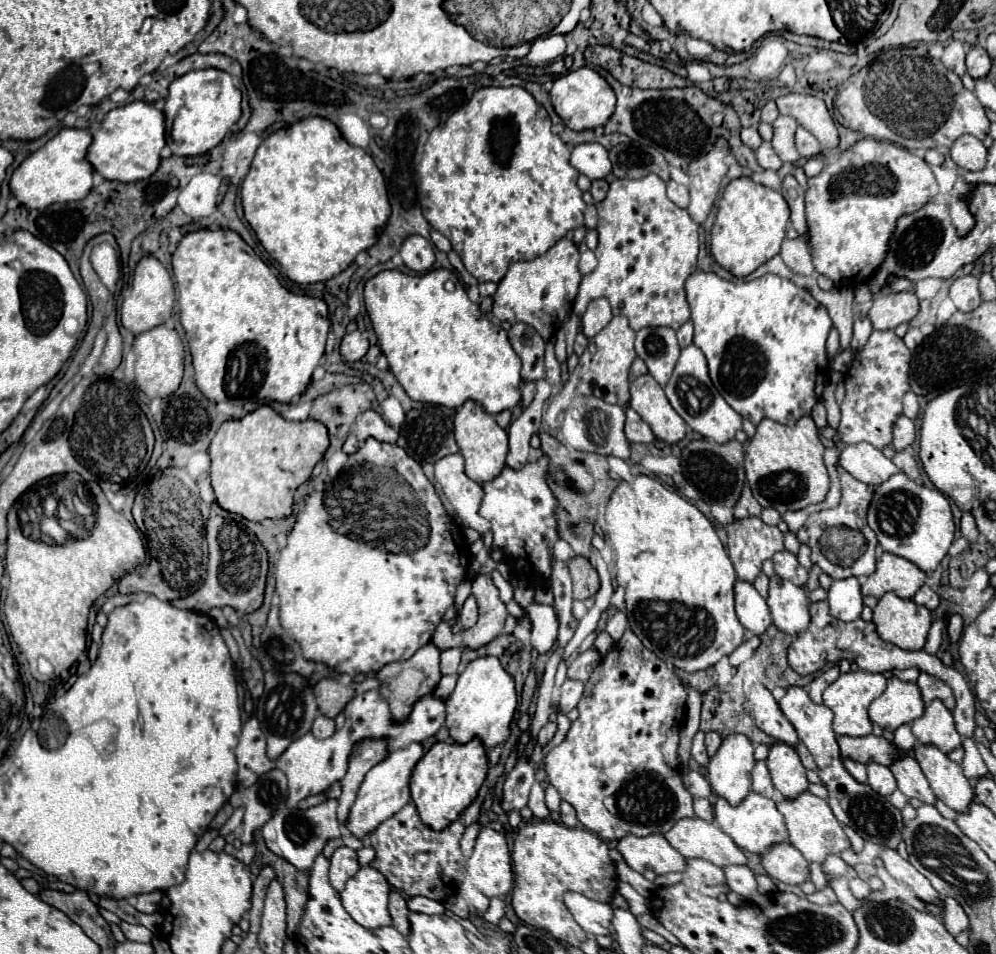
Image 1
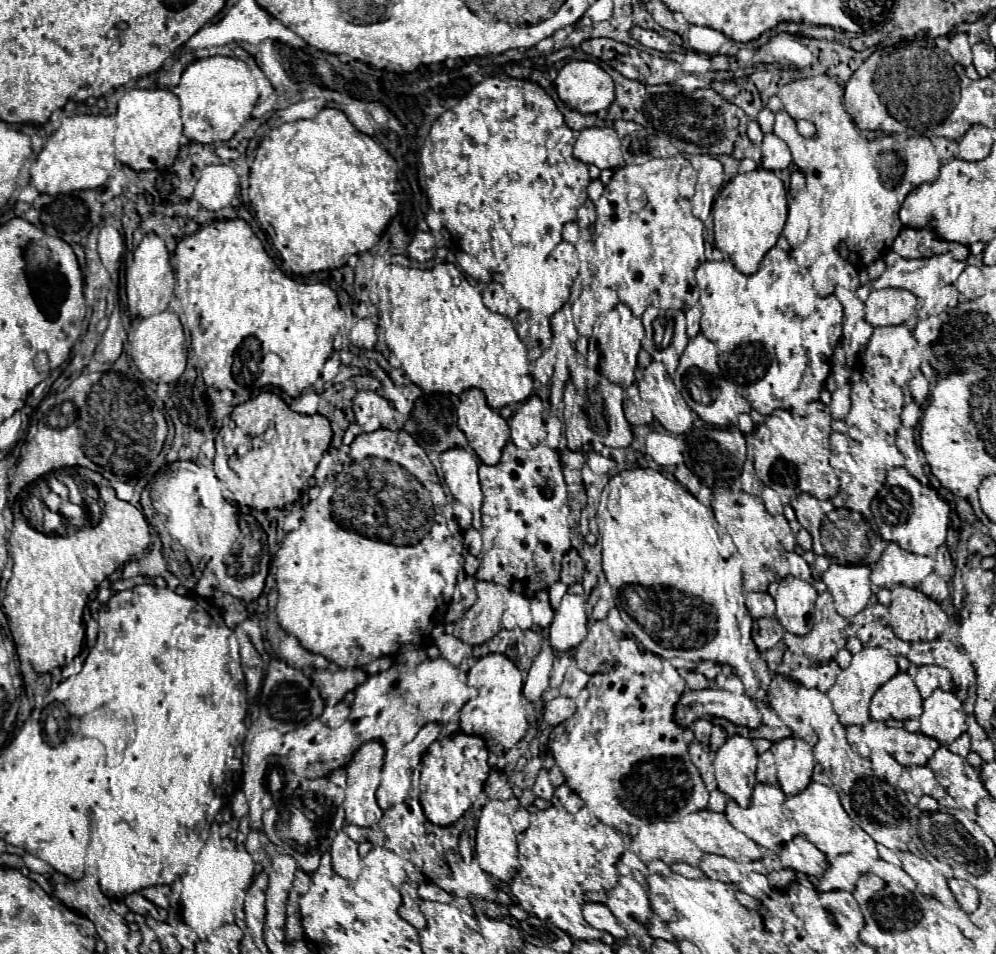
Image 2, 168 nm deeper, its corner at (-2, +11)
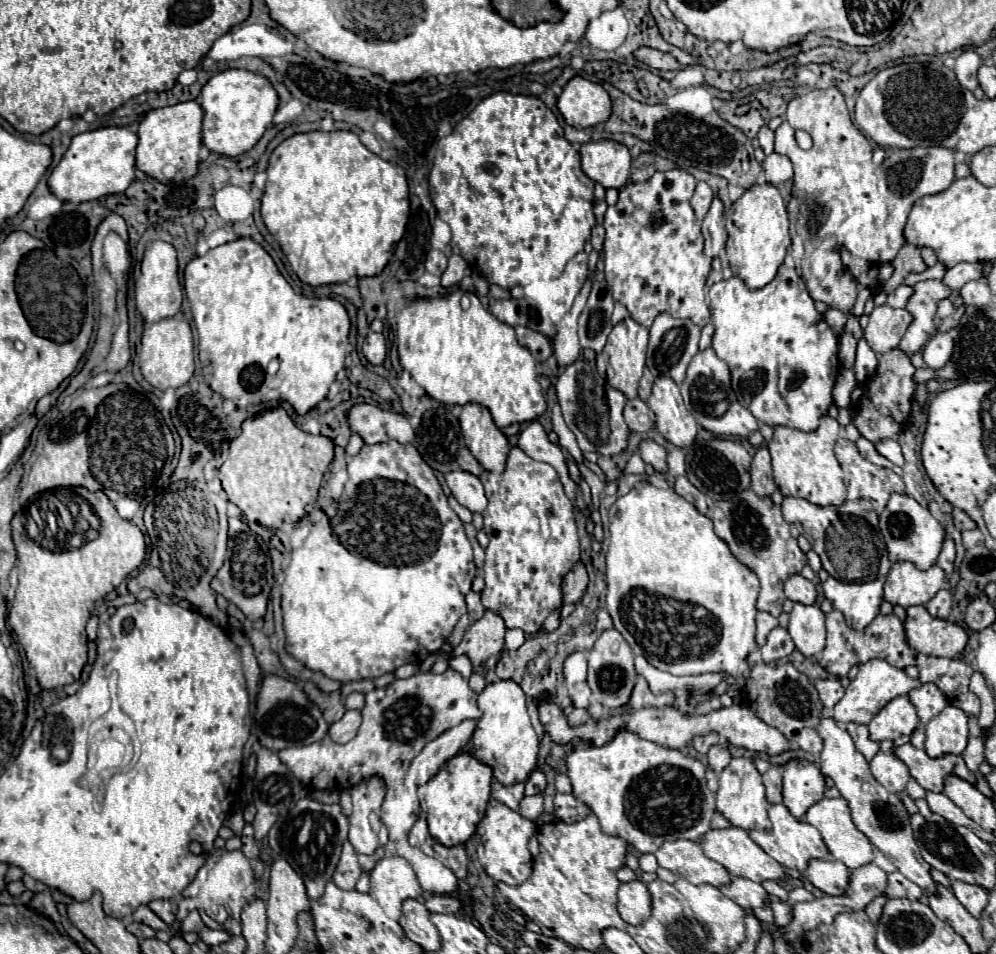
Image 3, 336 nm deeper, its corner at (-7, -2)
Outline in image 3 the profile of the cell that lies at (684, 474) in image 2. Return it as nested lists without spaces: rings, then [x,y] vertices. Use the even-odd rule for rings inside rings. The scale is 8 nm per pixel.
[[[678,477],[676,483],[674,483],[674,489],[676,489],[676,493],[680,493],[684,499],[688,499],[690,503],[694,503],[696,509],[698,509],[702,515],[706,515],[708,507],[706,507],[704,495],[702,495],[702,493],[700,493],[700,491],[698,491],[686,477]]]

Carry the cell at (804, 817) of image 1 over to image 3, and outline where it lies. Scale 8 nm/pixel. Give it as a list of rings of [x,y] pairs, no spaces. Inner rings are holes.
[[[824,797],[822,801],[818,801],[816,805],[812,805],[812,807],[806,811],[804,819],[822,833],[824,843],[826,843],[826,847],[830,849],[830,855],[832,855],[834,859],[842,861],[848,869],[862,867],[862,865],[866,865],[866,863],[870,863],[870,861],[874,859],[874,855],[872,855],[872,843],[870,843],[870,839],[868,839],[862,831],[858,831],[856,825],[852,823],[850,807],[848,807],[846,799],[842,799],[842,797],[838,797],[838,799],[826,799],[826,797]]]

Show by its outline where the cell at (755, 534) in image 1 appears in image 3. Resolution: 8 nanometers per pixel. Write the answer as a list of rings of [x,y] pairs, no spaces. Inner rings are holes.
[[[746,489],[730,501],[714,501],[708,517],[714,521],[716,535],[728,543],[732,555],[756,573],[760,581],[760,595],[756,603],[758,611],[768,611],[770,615],[778,617],[786,601],[784,581],[792,573],[800,573],[808,559],[798,547],[798,541],[790,535],[790,525],[784,521],[780,509],[772,503],[772,497],[756,497],[756,493]]]

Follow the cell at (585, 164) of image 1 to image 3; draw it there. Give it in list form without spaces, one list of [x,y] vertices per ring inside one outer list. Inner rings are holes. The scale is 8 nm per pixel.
[[[590,141],[580,147],[582,171],[606,189],[622,189],[630,177],[630,151],[614,141]]]

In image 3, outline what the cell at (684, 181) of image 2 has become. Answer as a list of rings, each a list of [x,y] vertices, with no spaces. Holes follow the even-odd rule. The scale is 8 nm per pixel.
[[[700,181],[700,183],[696,185],[694,197],[692,197],[692,207],[694,207],[694,211],[696,211],[696,217],[698,217],[698,219],[704,219],[704,217],[706,217],[706,213],[708,213],[708,209],[710,209],[712,199],[714,199],[712,189],[708,187],[708,183]]]

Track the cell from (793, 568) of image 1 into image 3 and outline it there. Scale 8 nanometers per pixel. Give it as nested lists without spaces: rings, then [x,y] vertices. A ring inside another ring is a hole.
[[[792,575],[786,583],[784,583],[784,591],[786,597],[794,603],[802,603],[802,605],[814,605],[816,601],[816,587],[812,581],[804,579],[802,575]]]

